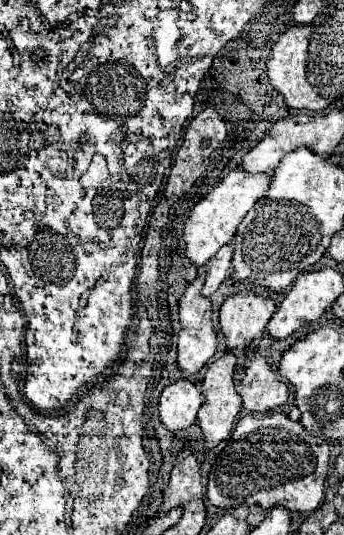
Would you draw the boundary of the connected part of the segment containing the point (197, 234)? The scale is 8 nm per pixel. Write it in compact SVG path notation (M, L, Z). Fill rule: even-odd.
M240 167L232 169L218 185L216 189L212 189L202 201L198 201L184 227L182 227L182 237L184 237L184 243L186 243L186 249L184 249L184 255L196 265L204 265L210 257L216 255L216 251L220 247L224 247L226 243L232 241L234 233L236 233L236 227L240 225L240 221L244 219L244 215L254 207L254 203L268 191L270 187L270 179L272 179L272 173L260 173L260 175L250 175L246 171L242 171Z

